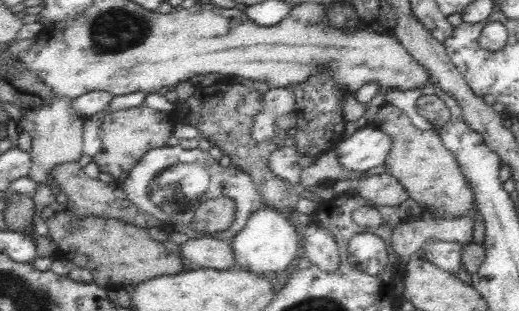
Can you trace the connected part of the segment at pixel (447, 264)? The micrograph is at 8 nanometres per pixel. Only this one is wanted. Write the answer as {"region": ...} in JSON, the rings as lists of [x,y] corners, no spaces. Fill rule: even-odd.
{"region":[[[431,240],[423,245],[422,251],[424,251],[426,259],[432,264],[438,265],[438,267],[446,272],[456,274],[458,270],[463,268],[461,265],[462,250],[469,244],[460,245],[456,242]]]}

